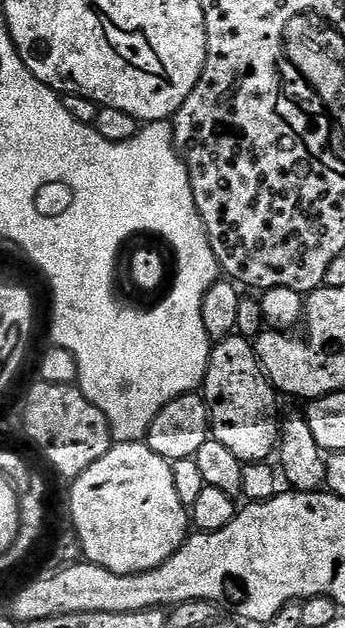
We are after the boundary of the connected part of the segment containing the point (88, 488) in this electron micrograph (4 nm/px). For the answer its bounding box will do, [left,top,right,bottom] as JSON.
[69,441,191,573]

